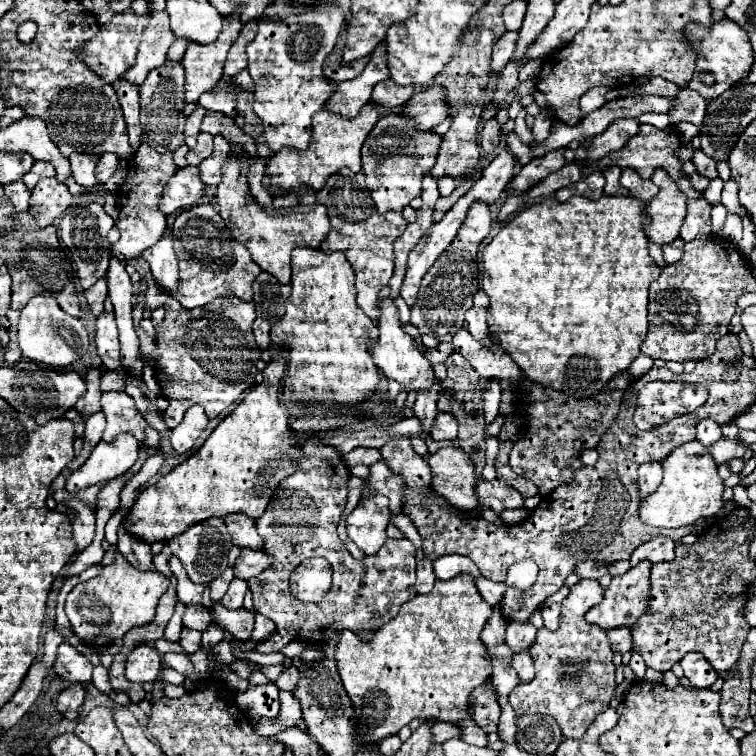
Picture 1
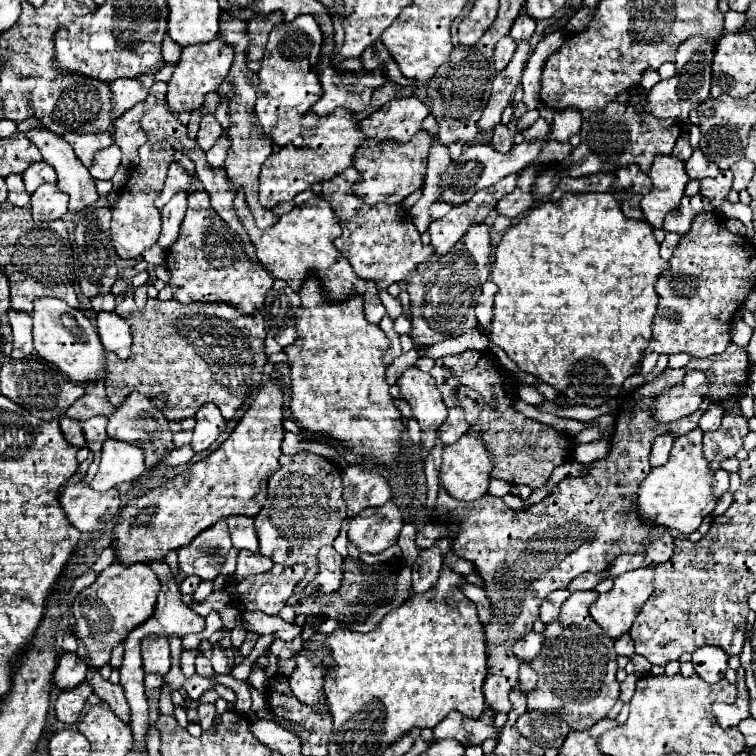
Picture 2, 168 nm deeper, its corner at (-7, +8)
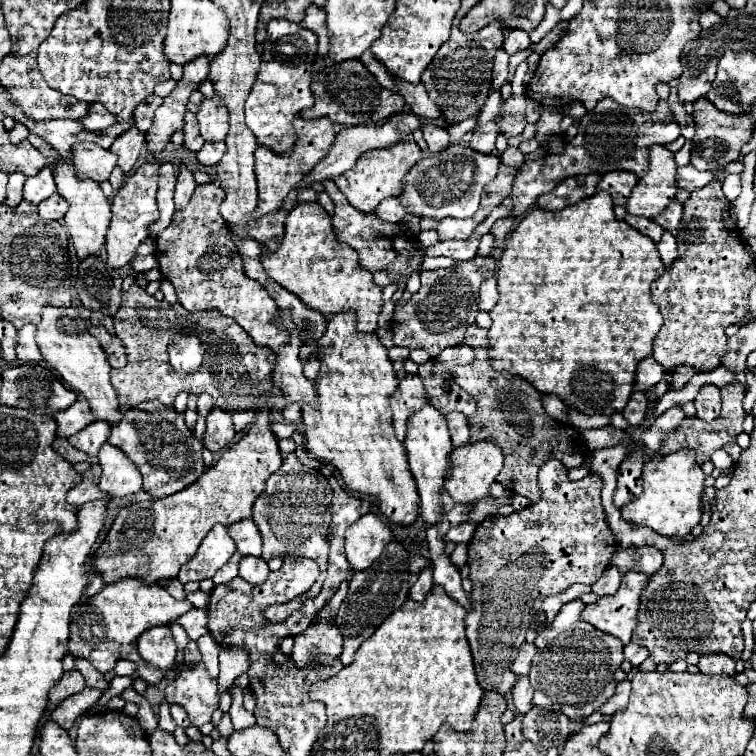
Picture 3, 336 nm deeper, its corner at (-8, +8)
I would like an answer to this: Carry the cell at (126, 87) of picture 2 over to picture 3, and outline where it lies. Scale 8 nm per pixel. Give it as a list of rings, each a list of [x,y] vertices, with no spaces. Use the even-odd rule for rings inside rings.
[[[92,104],[92,112],[88,112],[88,116],[82,120],[84,128],[92,130],[106,130],[116,122],[116,116],[104,106],[104,104]]]

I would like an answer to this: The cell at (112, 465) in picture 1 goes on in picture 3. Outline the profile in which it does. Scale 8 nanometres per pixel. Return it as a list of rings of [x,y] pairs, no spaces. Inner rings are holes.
[[[106,442],[98,452],[98,460],[102,466],[102,476],[98,482],[100,490],[108,492],[110,496],[130,496],[142,488],[142,474],[136,470],[136,464],[120,448]]]

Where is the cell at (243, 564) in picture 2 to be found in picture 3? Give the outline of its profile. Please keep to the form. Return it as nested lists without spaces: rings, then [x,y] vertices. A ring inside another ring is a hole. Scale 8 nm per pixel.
[[[244,556],[240,560],[240,576],[252,584],[262,584],[264,580],[268,580],[270,568],[262,558],[256,556]]]

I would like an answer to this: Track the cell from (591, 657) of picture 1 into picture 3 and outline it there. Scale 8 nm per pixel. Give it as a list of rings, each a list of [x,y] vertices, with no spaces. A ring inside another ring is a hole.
[[[582,600],[566,602],[556,614],[554,622],[538,632],[536,646],[538,656],[532,660],[530,684],[534,688],[534,706],[544,706],[564,712],[572,722],[584,726],[586,718],[600,710],[616,692],[614,672],[620,668],[622,642],[612,636],[596,630],[592,624],[580,618],[580,612],[586,608]]]

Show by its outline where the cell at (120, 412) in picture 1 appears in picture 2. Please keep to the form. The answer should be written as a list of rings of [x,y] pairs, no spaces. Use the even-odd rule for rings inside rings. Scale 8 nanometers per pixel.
[[[131,392],[129,398],[123,400],[123,404],[109,416],[109,426],[107,426],[107,436],[113,438],[113,440],[121,440],[121,442],[129,442],[129,444],[135,444],[135,446],[143,446],[147,444],[145,448],[145,466],[147,470],[153,470],[155,464],[159,464],[163,460],[163,454],[165,452],[171,452],[175,450],[175,444],[173,444],[173,432],[169,430],[169,422],[165,420],[165,416],[153,406],[151,398],[147,398],[145,394],[141,392]]]

